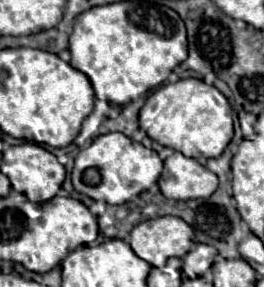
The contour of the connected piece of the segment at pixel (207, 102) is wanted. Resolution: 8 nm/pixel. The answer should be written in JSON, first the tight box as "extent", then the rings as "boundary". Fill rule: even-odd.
{"extent":[140,79,234,157],"boundary":[[[180,79],[150,93],[140,109],[140,129],[144,129],[150,139],[176,149],[186,157],[218,157],[234,135],[232,107],[214,85],[206,85],[200,79]]]}

